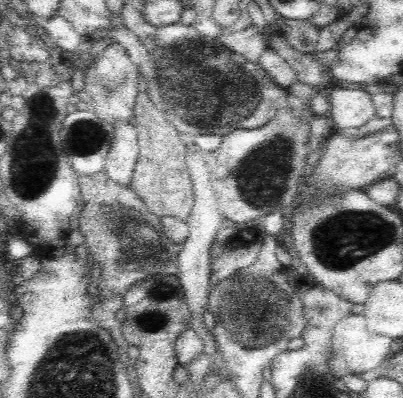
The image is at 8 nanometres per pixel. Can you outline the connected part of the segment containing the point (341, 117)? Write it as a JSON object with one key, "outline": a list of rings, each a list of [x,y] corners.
{"outline":[[[331,86],[328,98],[331,104],[329,118],[332,119],[334,131],[341,133],[348,128],[362,127],[376,117],[375,106],[368,91]]]}

